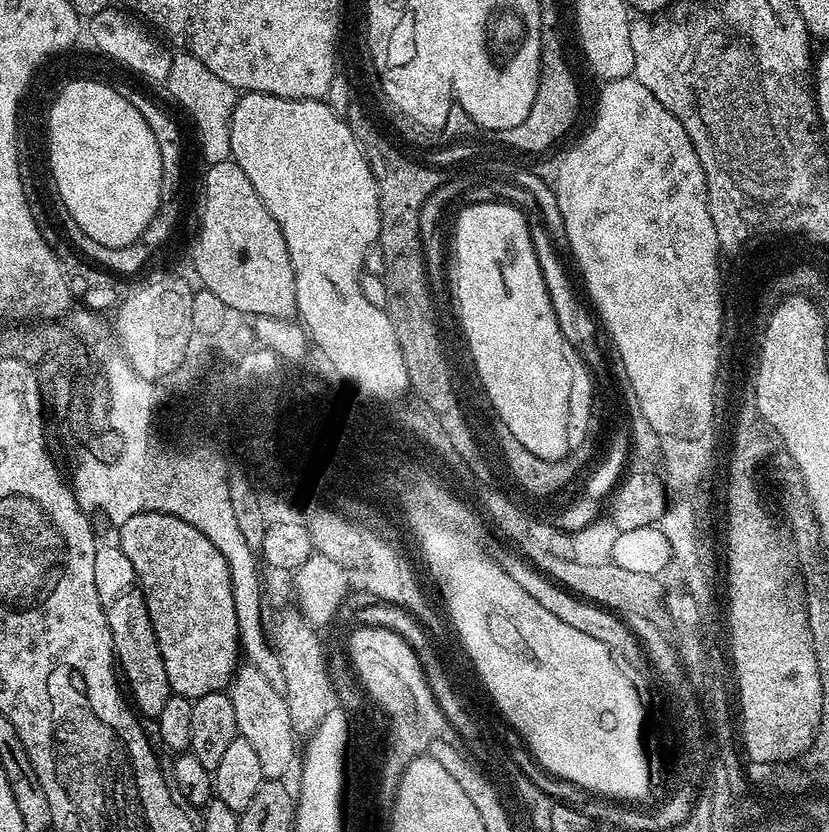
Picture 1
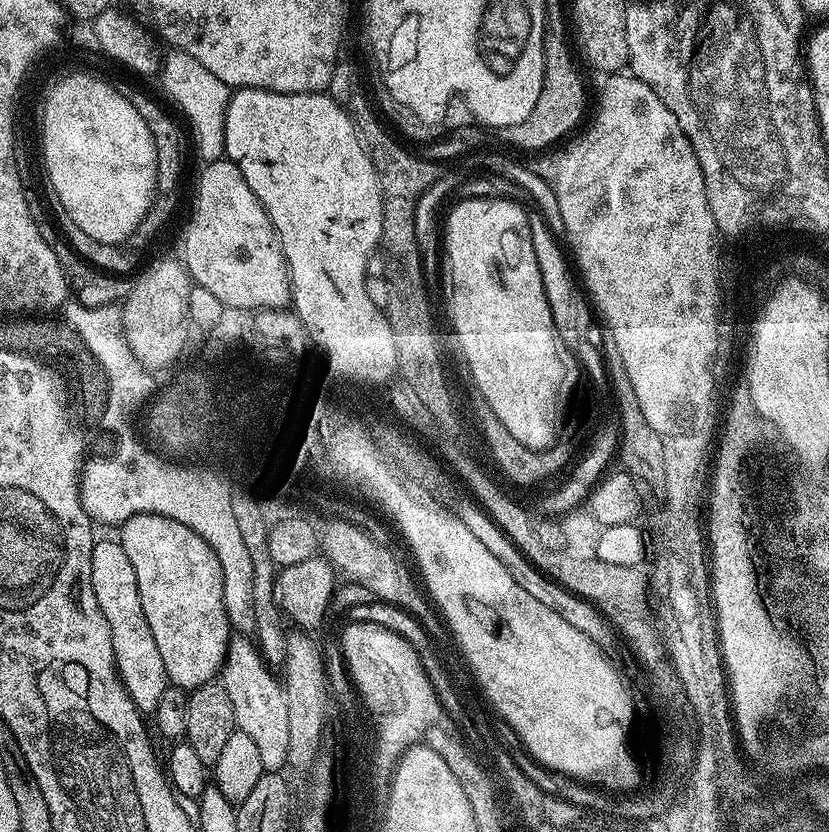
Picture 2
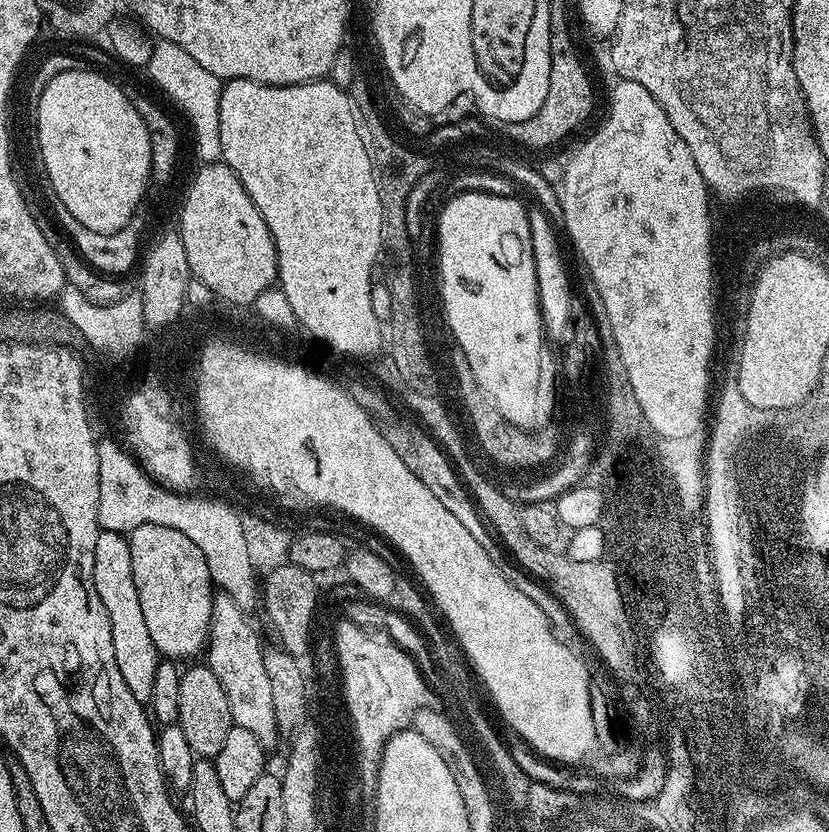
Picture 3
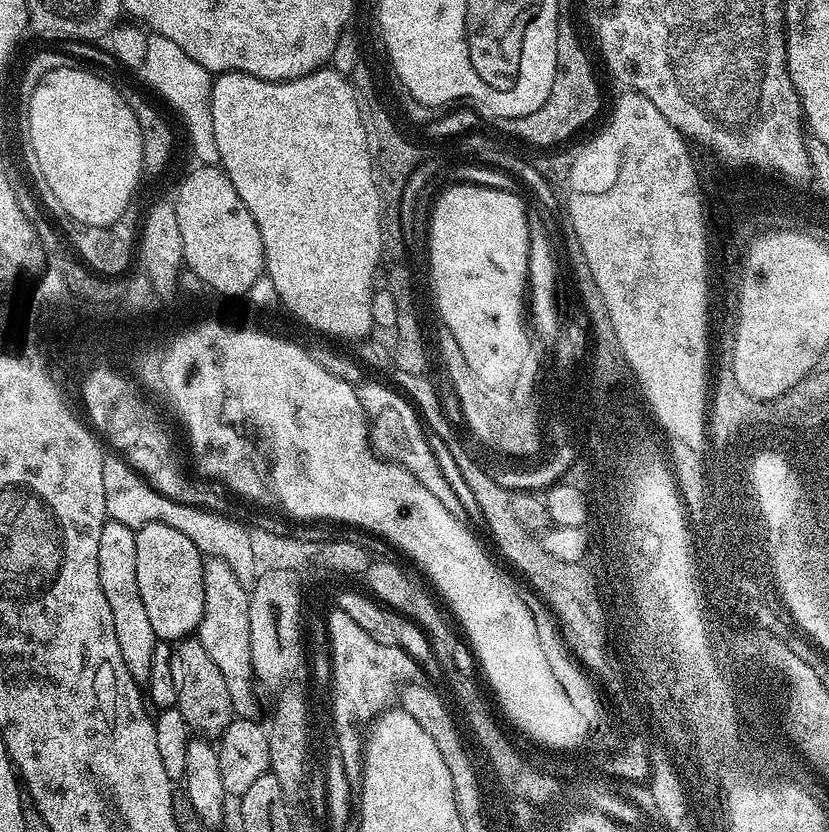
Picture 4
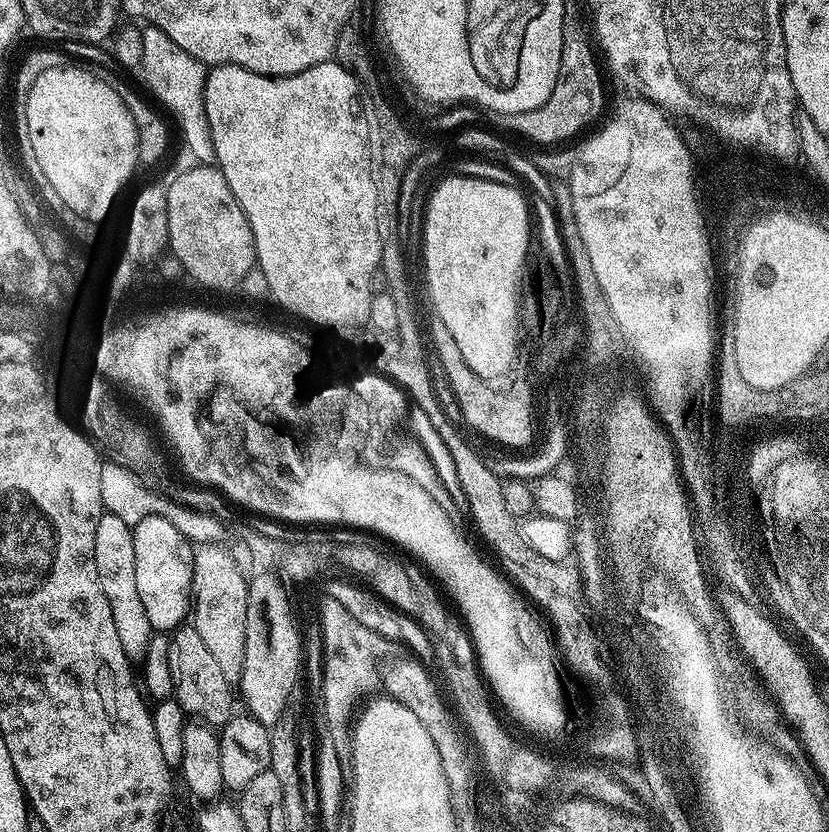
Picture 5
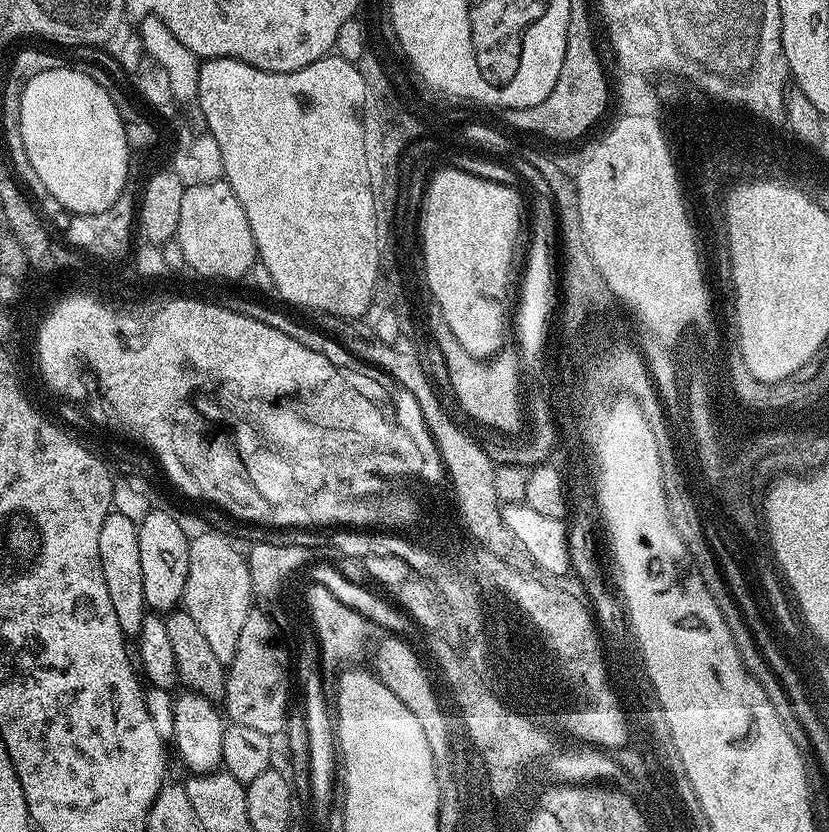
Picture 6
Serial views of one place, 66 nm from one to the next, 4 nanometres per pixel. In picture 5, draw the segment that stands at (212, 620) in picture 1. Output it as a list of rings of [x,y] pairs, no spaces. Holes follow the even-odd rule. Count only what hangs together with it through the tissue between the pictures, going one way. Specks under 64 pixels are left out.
[[[161,516],[142,518],[142,522],[134,525],[132,533],[134,571],[146,618],[150,618],[150,626],[157,633],[171,633],[172,629],[180,627],[190,616],[194,545]]]

